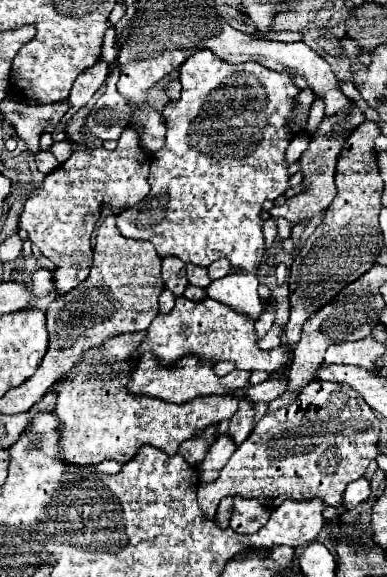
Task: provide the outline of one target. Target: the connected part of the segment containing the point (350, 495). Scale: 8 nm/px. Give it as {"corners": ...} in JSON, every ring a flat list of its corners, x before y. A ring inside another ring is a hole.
{"corners":[[359,478,353,484,349,484,349,488,345,490,345,508,355,508,357,504,361,504,363,500,367,500,371,494,371,484,367,478]]}

